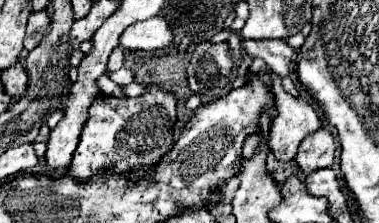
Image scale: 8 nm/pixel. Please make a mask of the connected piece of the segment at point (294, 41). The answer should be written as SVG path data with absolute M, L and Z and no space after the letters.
M306 23L298 34L293 35L286 39L287 43L291 47L299 49L302 46L302 44L304 44L308 34L311 32L311 29L312 29L311 24Z

